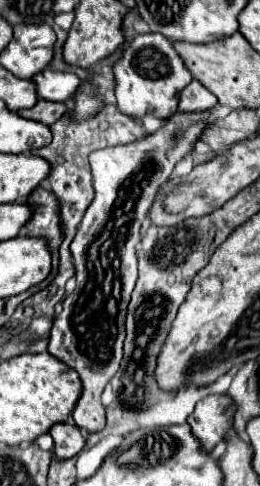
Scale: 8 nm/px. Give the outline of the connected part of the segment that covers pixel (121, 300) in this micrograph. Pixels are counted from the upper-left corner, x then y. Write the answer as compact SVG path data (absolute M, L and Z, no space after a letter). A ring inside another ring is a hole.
M210 111L202 113L174 113L166 121L166 125L128 145L118 145L118 147L106 147L90 153L90 165L92 165L92 181L94 181L94 191L96 197L92 205L88 207L78 233L70 245L72 257L76 259L76 289L62 301L64 311L56 317L52 331L50 331L50 345L48 351L58 357L60 361L66 361L68 367L74 367L82 379L82 399L78 399L78 407L74 407L72 423L78 429L84 429L86 433L96 433L102 431L106 425L104 419L104 407L100 403L100 395L106 387L106 383L116 375L120 361L122 361L122 343L126 337L124 329L124 319L126 319L126 307L130 301L130 293L134 289L134 283L138 279L138 269L136 269L136 251L134 247L140 243L140 227L146 217L146 211L150 209L160 185L164 185L174 169L174 165L192 149L196 139L204 133L208 127L208 115Z

